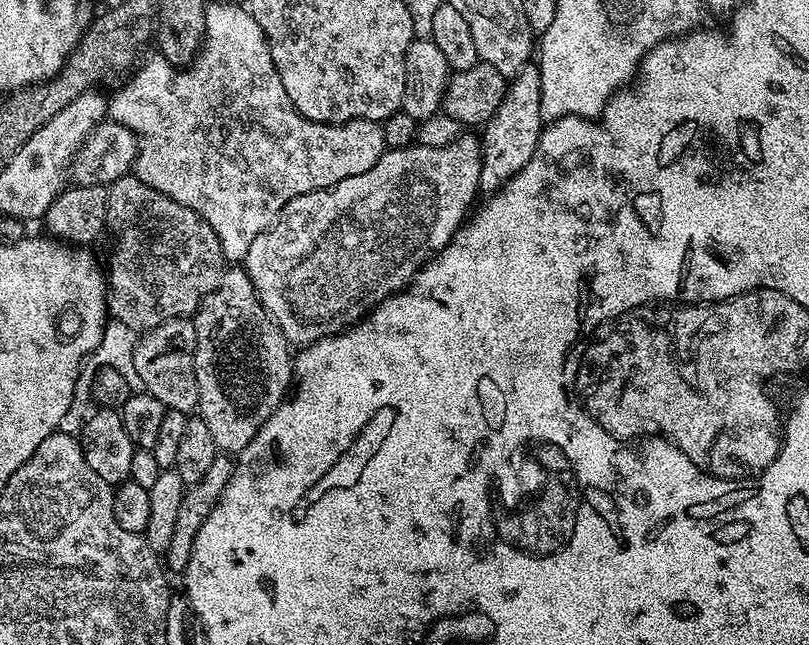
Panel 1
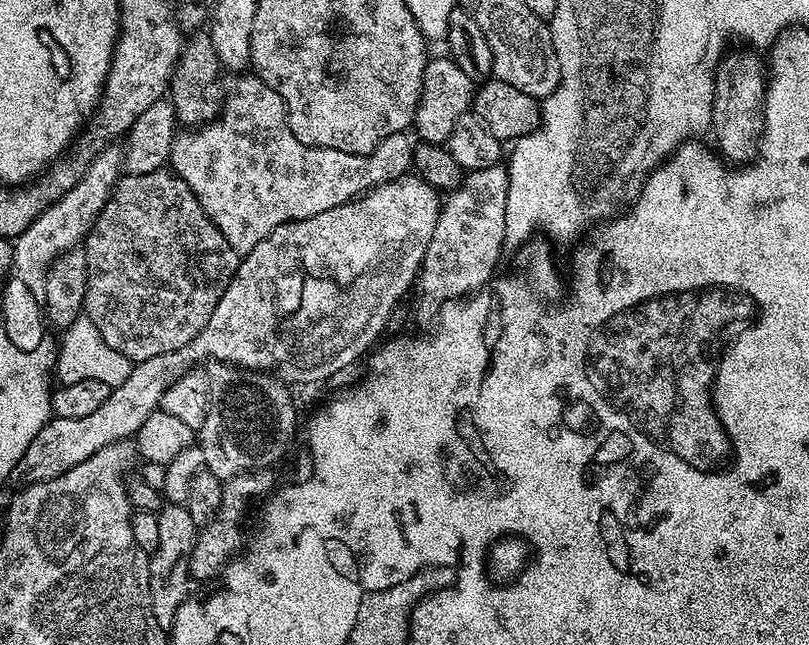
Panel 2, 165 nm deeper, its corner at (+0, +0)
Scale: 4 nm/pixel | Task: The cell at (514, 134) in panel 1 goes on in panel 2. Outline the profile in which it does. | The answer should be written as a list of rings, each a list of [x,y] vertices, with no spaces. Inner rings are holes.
[[[503,163],[468,172],[461,183],[447,193],[418,277],[422,319],[428,320],[431,316],[433,319],[445,304],[471,297],[493,279],[492,271],[500,260],[500,251],[506,248],[507,193],[508,169]]]

